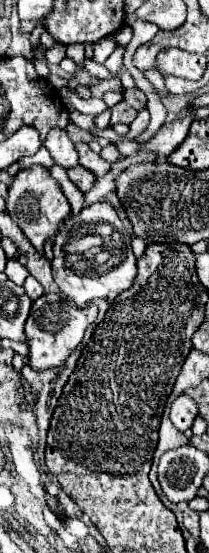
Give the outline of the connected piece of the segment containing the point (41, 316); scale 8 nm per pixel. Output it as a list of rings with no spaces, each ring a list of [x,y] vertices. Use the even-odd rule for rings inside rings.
[[[42,294],[36,302],[32,302],[30,316],[24,326],[26,344],[28,344],[28,366],[36,372],[44,372],[56,366],[62,366],[72,350],[82,342],[86,328],[96,320],[98,308],[94,304],[86,308],[76,308],[72,302],[64,300],[60,294]]]

